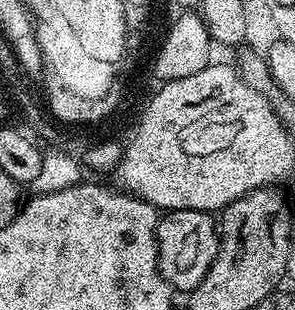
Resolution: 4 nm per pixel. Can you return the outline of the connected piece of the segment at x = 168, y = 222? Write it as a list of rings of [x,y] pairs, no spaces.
[[[172,210],[159,219],[155,235],[159,241],[159,271],[172,291],[190,292],[205,280],[219,251],[219,227],[205,210]]]

